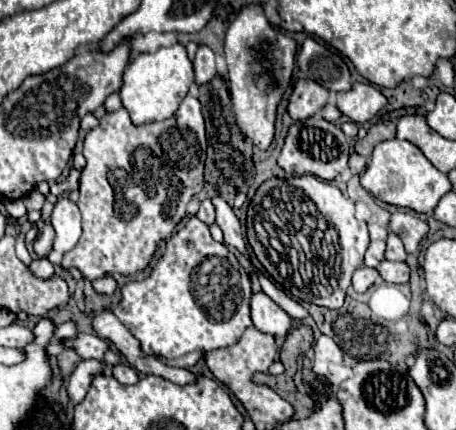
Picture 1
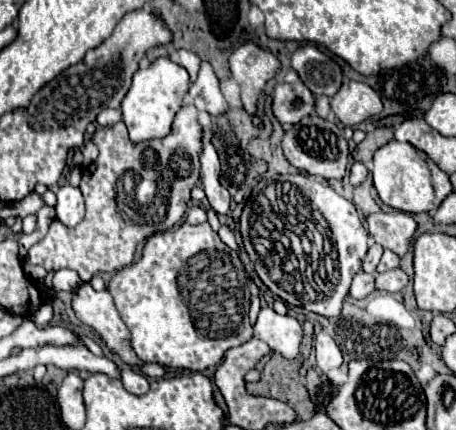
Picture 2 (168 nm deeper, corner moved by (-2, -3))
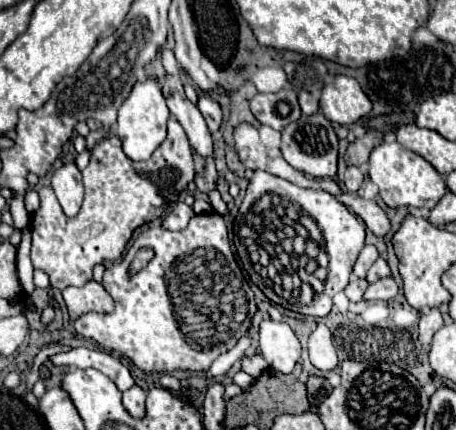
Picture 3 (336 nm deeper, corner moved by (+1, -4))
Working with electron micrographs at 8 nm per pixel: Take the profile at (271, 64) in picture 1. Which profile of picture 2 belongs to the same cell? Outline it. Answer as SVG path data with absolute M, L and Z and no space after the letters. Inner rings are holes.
M254 43L240 45L230 55L230 73L242 89L244 107L254 113L258 95L268 79L272 79L280 69L280 61Z

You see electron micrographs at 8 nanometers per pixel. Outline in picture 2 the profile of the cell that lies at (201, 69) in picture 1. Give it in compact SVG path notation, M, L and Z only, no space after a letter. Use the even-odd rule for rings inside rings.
M202 61L198 79L190 85L188 95L192 97L198 111L206 111L214 117L220 117L228 111L228 103L220 91L220 83L208 61Z

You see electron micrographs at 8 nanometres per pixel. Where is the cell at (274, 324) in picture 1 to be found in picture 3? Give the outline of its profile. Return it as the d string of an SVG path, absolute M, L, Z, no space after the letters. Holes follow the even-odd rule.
M263 320L259 326L261 354L267 364L283 374L293 372L297 360L301 358L301 342L285 322Z

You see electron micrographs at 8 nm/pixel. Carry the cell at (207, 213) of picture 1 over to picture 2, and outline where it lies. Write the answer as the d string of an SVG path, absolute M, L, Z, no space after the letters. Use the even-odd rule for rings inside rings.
M192 205L186 213L186 223L198 225L198 223L204 223L204 221L206 221L206 211L202 211L198 205Z

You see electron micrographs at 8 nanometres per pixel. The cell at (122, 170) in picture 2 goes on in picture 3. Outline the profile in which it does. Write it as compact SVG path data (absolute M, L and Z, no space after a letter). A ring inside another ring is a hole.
M173 116L167 123L165 141L143 162L131 162L131 158L123 154L119 136L103 138L95 144L91 160L83 170L85 200L75 218L63 214L50 186L39 190L41 208L31 216L33 266L49 274L53 288L65 290L67 286L85 286L91 280L95 264L119 260L135 228L167 214L193 178L193 152L183 126Z

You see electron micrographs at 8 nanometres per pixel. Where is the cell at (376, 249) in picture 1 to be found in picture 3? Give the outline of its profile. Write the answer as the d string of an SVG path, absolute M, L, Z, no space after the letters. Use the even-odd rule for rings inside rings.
M367 244L367 246L361 250L361 254L359 254L357 262L355 262L355 270L353 270L353 272L355 272L359 278L365 278L369 266L371 266L375 260L377 260L377 248L371 246L371 244Z

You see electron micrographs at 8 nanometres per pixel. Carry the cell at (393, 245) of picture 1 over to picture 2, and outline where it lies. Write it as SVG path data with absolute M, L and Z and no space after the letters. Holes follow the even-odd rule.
M386 249L386 251L384 251L384 255L382 255L382 259L380 259L380 263L378 263L378 267L376 267L376 271L378 271L378 273L382 273L382 271L388 271L388 269L396 269L396 267L398 267L398 263L400 263L398 255L396 255L394 251Z

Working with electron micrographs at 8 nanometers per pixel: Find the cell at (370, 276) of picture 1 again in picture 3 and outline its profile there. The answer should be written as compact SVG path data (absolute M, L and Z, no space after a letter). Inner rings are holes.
M351 276L351 282L347 284L345 294L347 294L347 298L349 298L351 302L359 302L359 300L363 300L363 294L365 294L367 286L369 286L367 280L357 278L357 276Z

